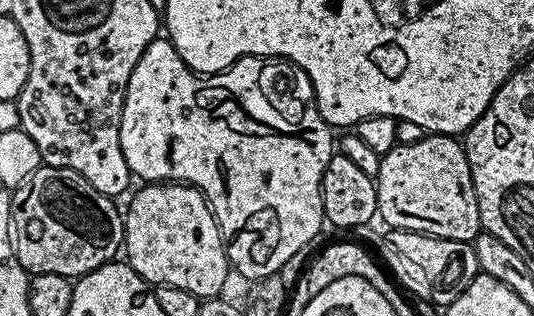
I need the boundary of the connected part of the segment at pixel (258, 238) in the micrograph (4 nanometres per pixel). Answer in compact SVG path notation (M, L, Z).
M156 38L144 50L144 54L140 54L140 58L136 62L136 70L132 70L132 74L128 78L128 86L126 87L126 97L124 98L124 106L122 107L122 117L120 118L120 150L124 150L124 165L127 169L131 168L136 175L139 176L139 181L142 182L177 182L179 184L188 184L191 188L197 188L202 193L202 197L206 199L209 204L211 212L214 213L218 228L222 232L222 242L226 246L226 259L230 262L230 267L235 273L246 279L246 282L253 282L264 278L265 276L273 276L281 273L282 267L301 250L305 244L310 244L318 236L318 231L324 228L324 217L322 214L322 175L326 169L326 164L329 162L332 153L336 148L336 136L333 136L331 125L327 124L325 118L322 116L322 111L318 109L318 102L314 94L314 84L310 80L310 73L306 69L299 67L297 64L291 62L286 58L267 58L264 56L242 56L235 64L230 65L229 68L223 72L212 72L209 74L199 74L191 70L184 58L180 58L180 54L176 50L176 46L172 46L172 42L168 38Z

